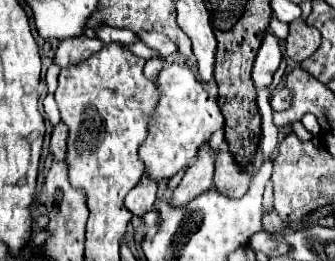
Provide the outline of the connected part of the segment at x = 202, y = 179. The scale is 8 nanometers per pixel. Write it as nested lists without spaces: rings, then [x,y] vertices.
[[[203,144],[195,162],[187,168],[183,180],[171,192],[173,206],[185,206],[185,202],[191,202],[193,198],[197,198],[197,194],[203,194],[213,186],[213,158],[215,154],[211,152],[211,148]]]

